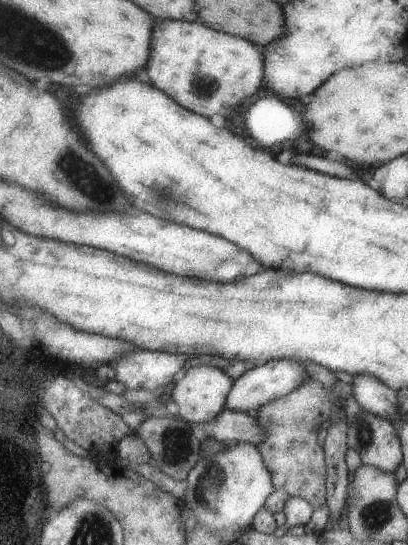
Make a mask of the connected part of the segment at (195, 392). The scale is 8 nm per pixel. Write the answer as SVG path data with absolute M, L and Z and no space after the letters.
M213 366L188 367L176 382L171 398L178 404L181 418L189 423L207 423L227 408L227 398L234 388L235 381L224 370Z

